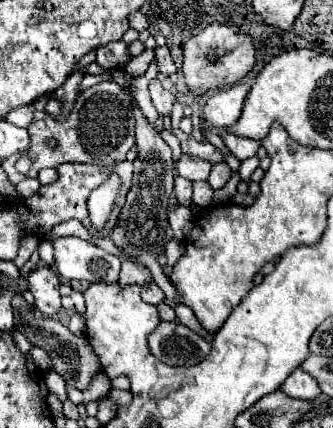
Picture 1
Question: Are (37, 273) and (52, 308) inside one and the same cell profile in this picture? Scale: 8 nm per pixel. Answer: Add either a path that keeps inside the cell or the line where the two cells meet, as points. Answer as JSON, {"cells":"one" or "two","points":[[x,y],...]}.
{"cells":"one","points":[[54,307]]}

